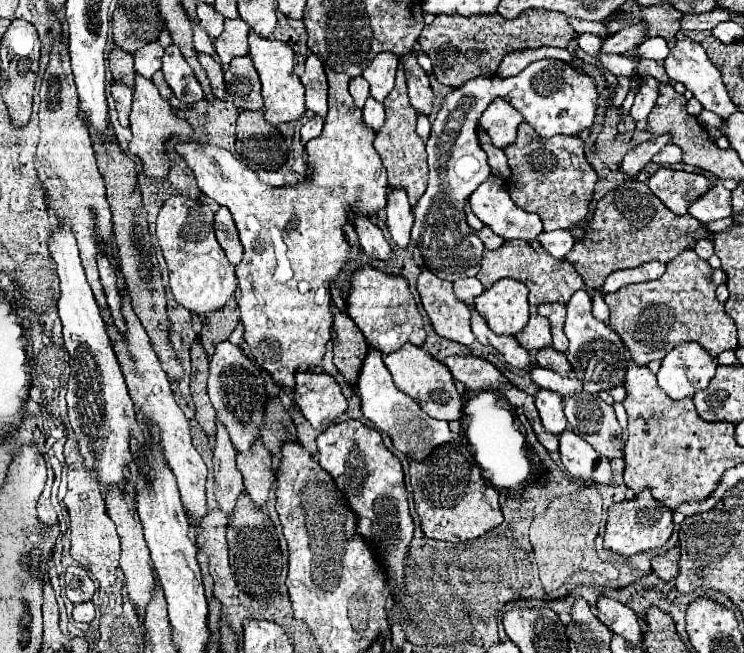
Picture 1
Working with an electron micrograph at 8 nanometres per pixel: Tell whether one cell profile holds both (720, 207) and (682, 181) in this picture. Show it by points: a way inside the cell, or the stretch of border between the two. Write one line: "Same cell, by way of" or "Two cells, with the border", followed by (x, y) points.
Two cells, with the border (687, 213), (690, 204), (695, 202), (702, 194), (705, 194), (705, 191), (711, 190), (712, 186), (715, 186), (715, 182)

